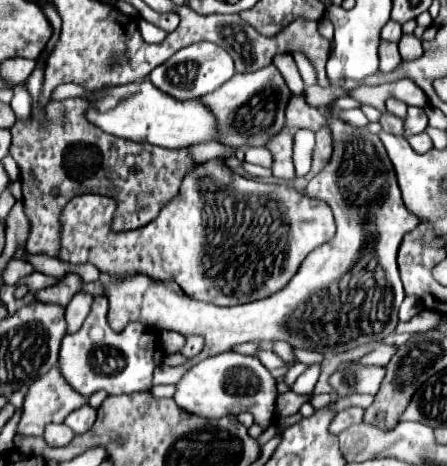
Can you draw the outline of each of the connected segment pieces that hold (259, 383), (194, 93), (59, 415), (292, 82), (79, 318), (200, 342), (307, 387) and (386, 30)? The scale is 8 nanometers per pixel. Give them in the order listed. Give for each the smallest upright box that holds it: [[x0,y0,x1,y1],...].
[[175,351,277,427],[151,41,235,101],[17,367,87,437],[273,54,304,95],[67,293,93,333],[181,335,205,357],[291,363,321,395],[381,21,401,43]]

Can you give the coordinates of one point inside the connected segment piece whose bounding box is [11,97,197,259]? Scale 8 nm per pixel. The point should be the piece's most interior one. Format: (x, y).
(73, 156)

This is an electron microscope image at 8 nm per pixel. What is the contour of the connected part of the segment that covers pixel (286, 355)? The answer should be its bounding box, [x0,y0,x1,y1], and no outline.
[273,341,297,363]

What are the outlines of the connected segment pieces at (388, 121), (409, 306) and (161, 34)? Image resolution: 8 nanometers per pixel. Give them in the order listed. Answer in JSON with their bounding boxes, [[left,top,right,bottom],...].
[[379,111,403,135],[399,295,423,321],[137,19,167,43]]

